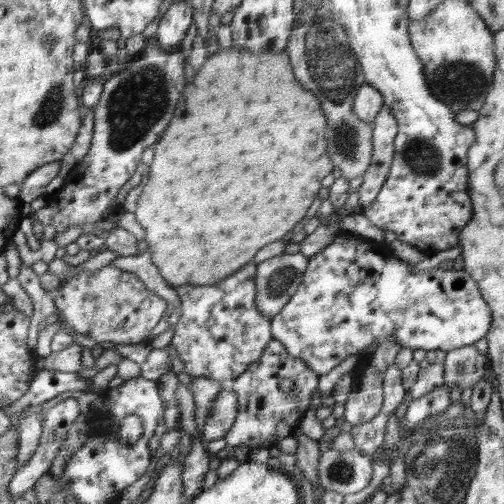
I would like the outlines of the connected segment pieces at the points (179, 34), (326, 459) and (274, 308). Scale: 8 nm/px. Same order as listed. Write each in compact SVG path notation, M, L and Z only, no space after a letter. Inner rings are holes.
M172 3L167 13L160 20L155 38L158 40L157 46L167 53L176 53L178 44L186 36L190 28L190 18L192 18L191 3Z
M326 450L319 459L319 481L325 490L346 496L370 484L372 460L360 450Z
M301 252L279 254L258 265L255 304L269 319L275 317L302 282L309 258Z

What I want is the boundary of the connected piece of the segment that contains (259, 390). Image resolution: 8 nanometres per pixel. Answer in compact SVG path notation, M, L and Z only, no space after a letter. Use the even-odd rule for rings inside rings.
M272 339L257 362L252 363L242 375L229 384L237 397L238 414L224 440L232 447L244 444L252 450L266 448L274 451L275 445L281 440L292 437L296 425L300 424L304 413L311 406L312 394L318 390L319 375L306 361L292 356L282 341ZM281 378L294 381L294 392L284 394L278 390Z

